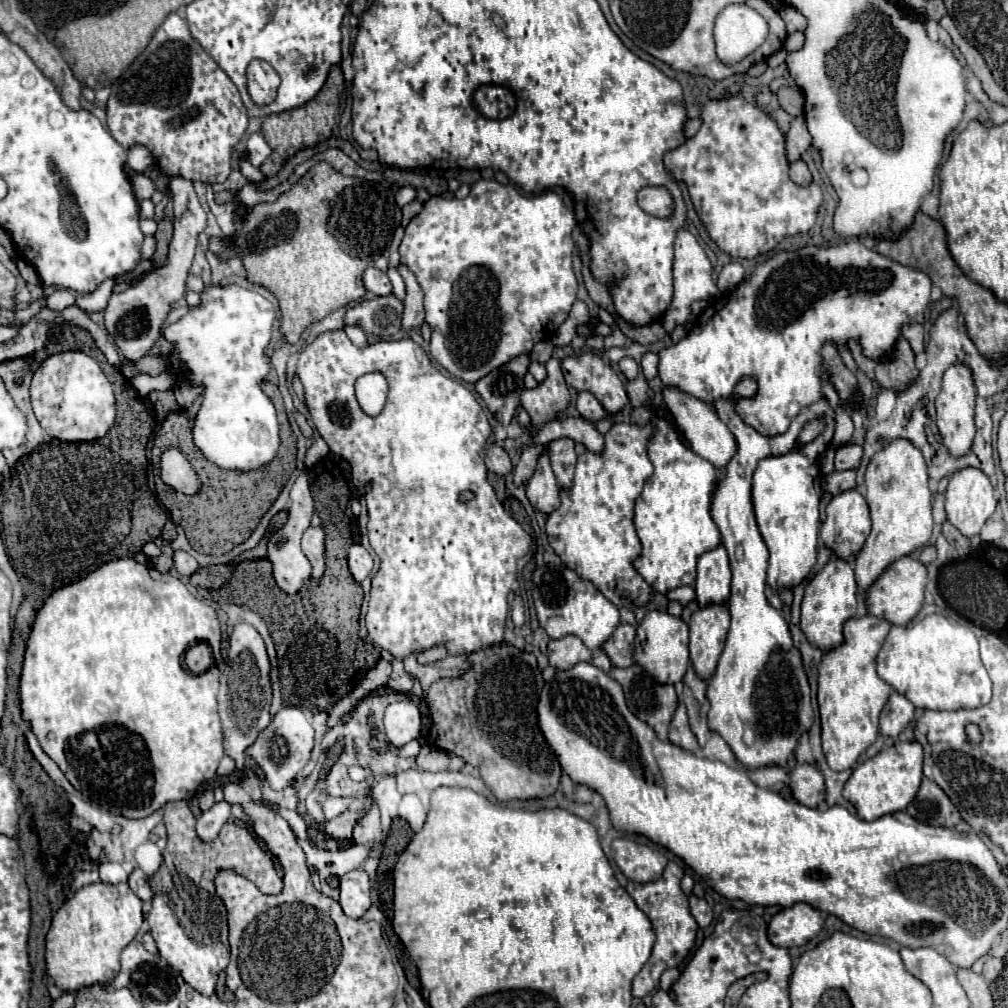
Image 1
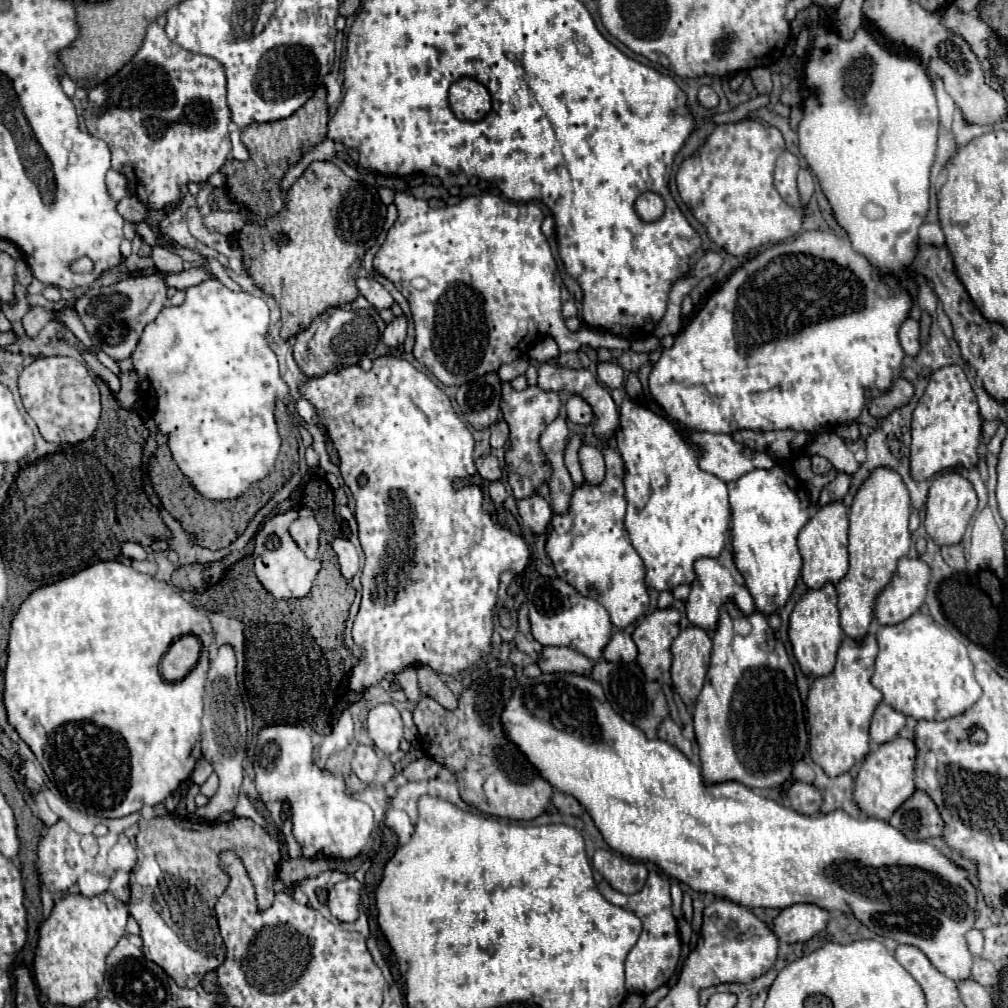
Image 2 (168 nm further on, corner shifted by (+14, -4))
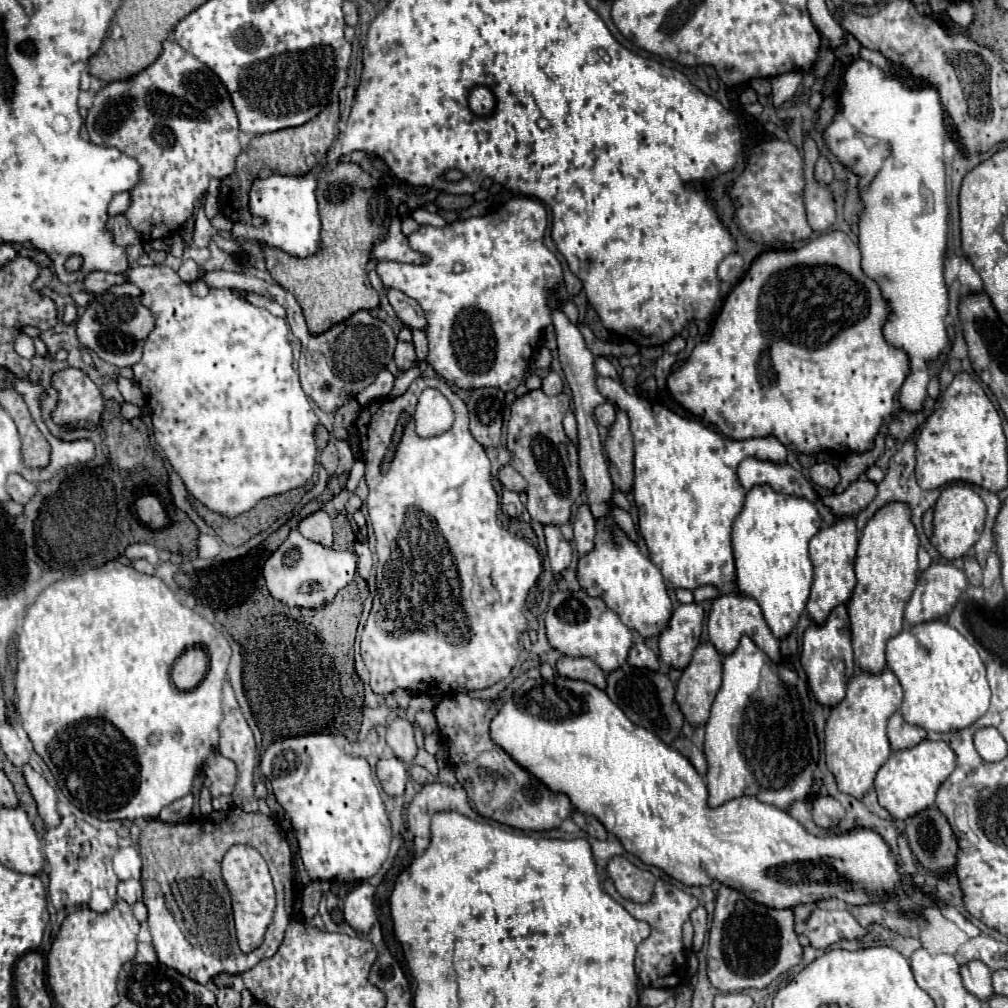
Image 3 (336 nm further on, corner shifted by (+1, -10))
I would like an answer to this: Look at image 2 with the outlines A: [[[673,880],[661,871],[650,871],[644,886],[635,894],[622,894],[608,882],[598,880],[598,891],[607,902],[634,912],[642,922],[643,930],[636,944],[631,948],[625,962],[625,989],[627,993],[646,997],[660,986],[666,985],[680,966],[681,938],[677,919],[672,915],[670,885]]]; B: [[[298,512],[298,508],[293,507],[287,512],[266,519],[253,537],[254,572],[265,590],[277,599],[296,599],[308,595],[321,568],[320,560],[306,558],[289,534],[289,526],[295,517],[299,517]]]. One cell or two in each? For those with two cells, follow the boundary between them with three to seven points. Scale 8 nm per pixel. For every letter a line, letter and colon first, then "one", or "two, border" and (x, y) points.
A: one
B: one

